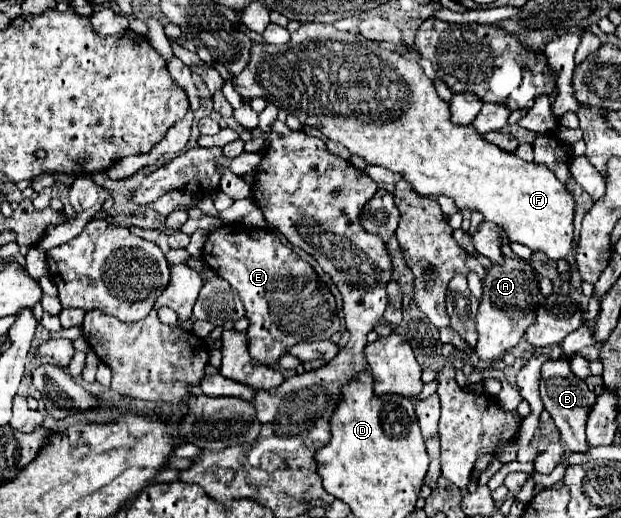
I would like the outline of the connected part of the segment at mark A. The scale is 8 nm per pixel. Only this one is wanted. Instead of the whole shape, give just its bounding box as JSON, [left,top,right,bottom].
[476,257,542,361]

